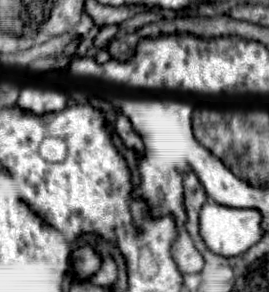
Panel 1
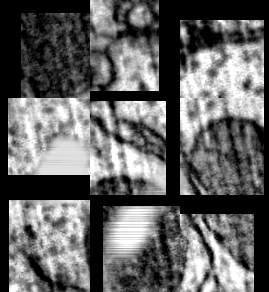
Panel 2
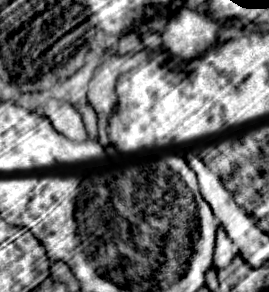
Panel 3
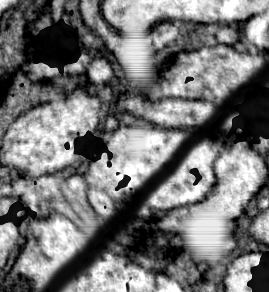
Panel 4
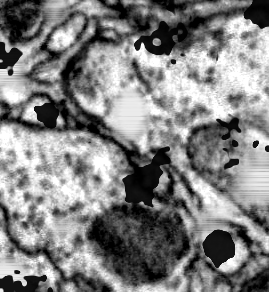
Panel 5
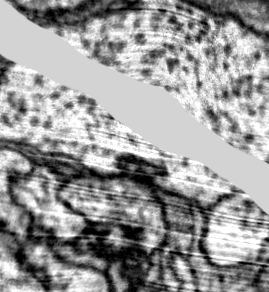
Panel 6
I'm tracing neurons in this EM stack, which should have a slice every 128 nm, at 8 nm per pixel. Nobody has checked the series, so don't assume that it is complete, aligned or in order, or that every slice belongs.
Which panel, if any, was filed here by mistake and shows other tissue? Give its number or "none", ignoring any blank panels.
4

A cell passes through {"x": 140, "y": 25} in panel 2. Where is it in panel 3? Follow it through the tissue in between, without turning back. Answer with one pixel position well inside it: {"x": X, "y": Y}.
{"x": 103, "y": 96}

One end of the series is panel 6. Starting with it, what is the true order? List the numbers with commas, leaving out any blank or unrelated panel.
6, 1, 5, 3, 2

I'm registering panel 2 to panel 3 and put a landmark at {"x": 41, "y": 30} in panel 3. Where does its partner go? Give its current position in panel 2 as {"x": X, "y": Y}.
{"x": 61, "y": 36}

